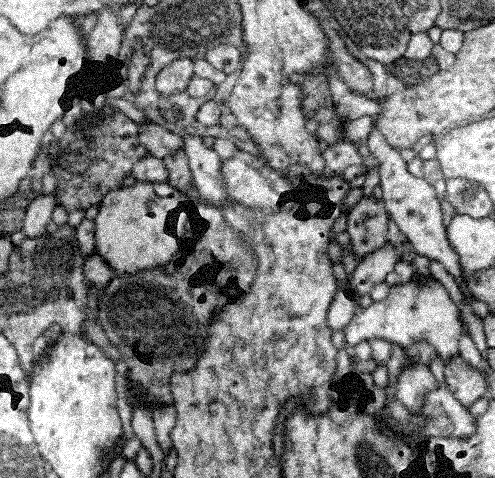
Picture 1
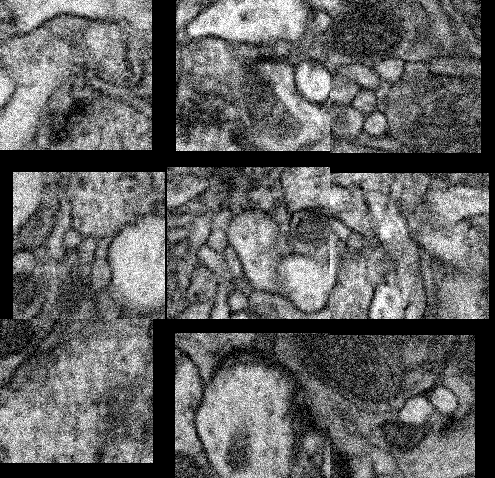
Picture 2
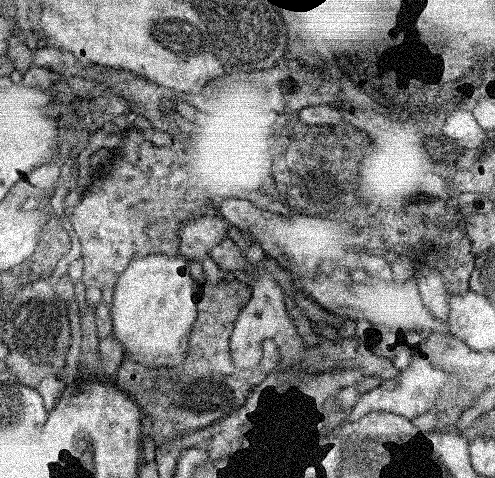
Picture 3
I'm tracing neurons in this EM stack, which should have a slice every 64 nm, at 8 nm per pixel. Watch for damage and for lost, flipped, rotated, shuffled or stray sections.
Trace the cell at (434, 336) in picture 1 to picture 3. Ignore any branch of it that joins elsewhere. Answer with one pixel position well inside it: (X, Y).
(420, 385)

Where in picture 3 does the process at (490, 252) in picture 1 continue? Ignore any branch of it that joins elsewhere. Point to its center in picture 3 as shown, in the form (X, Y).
(470, 317)

